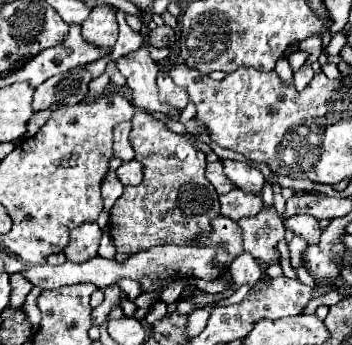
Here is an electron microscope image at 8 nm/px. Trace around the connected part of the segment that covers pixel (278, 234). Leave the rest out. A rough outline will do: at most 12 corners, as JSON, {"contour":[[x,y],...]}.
{"contour":[[276,209],[238,221],[244,251],[266,277],[280,263],[284,223]]}

